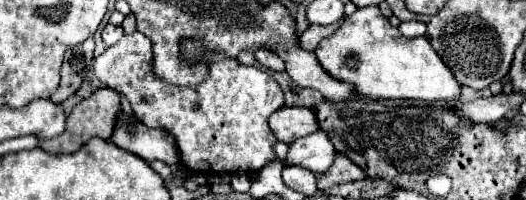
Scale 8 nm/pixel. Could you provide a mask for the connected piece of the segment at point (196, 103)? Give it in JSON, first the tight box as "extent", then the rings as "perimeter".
{"extent":[93,31,285,175],"perimeter":[[[135,31],[131,35],[123,35],[119,43],[115,43],[105,53],[95,57],[93,71],[101,83],[105,83],[107,87],[119,91],[121,95],[129,99],[131,109],[145,125],[163,127],[173,135],[177,143],[179,161],[189,171],[203,173],[203,175],[255,173],[269,159],[275,157],[273,153],[275,137],[267,125],[267,119],[271,113],[275,113],[277,109],[285,105],[283,91],[277,85],[277,81],[273,81],[265,71],[253,65],[243,65],[235,57],[227,57],[225,53],[205,55],[205,65],[207,65],[207,77],[193,87],[177,87],[177,85],[165,83],[153,73],[153,49],[151,49],[149,37]]]}

